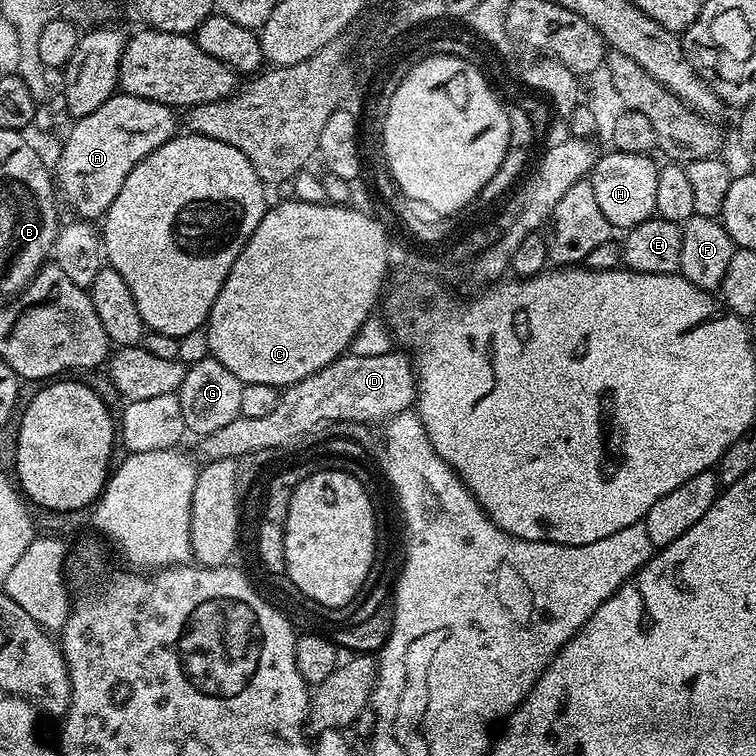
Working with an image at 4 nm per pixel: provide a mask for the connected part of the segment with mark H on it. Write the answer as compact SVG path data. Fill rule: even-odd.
M605 151L592 167L590 179L602 214L606 214L613 229L627 230L656 215L654 194L658 191L658 164L648 154L609 151Z

